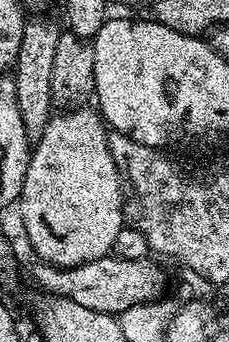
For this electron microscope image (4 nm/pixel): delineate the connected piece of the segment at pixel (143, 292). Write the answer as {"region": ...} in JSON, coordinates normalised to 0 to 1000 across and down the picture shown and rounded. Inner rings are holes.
{"region":[[[485,743],[432,760],[367,766],[328,784],[253,784],[236,772],[166,766],[153,769],[148,819],[183,839],[170,845],[205,865],[275,865],[279,871],[306,871],[314,883],[349,883],[349,895],[376,898],[380,906],[520,918],[598,889],[681,880],[712,863],[707,839],[725,830],[725,807],[707,798],[703,778],[668,772],[664,763],[668,757],[655,754],[629,760],[528,760]]]}

